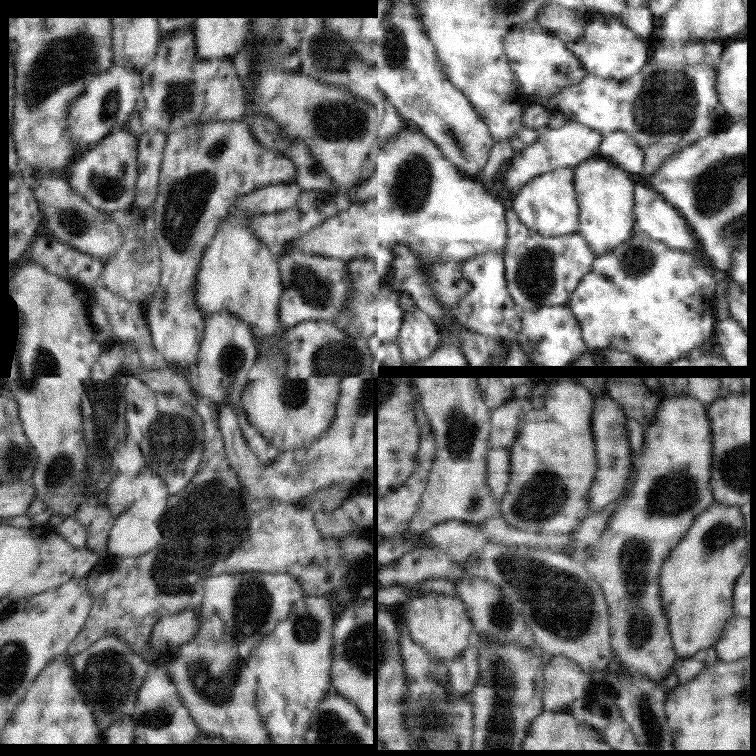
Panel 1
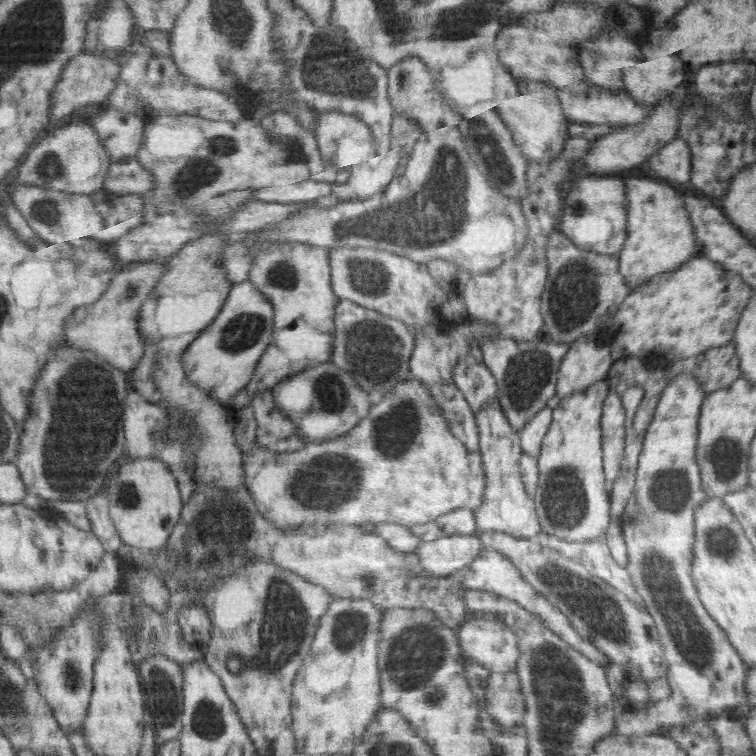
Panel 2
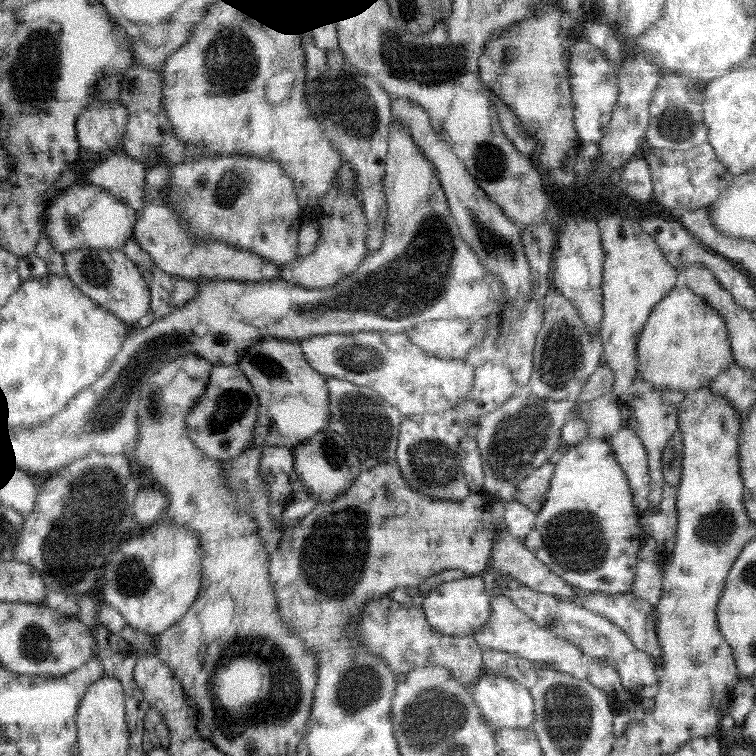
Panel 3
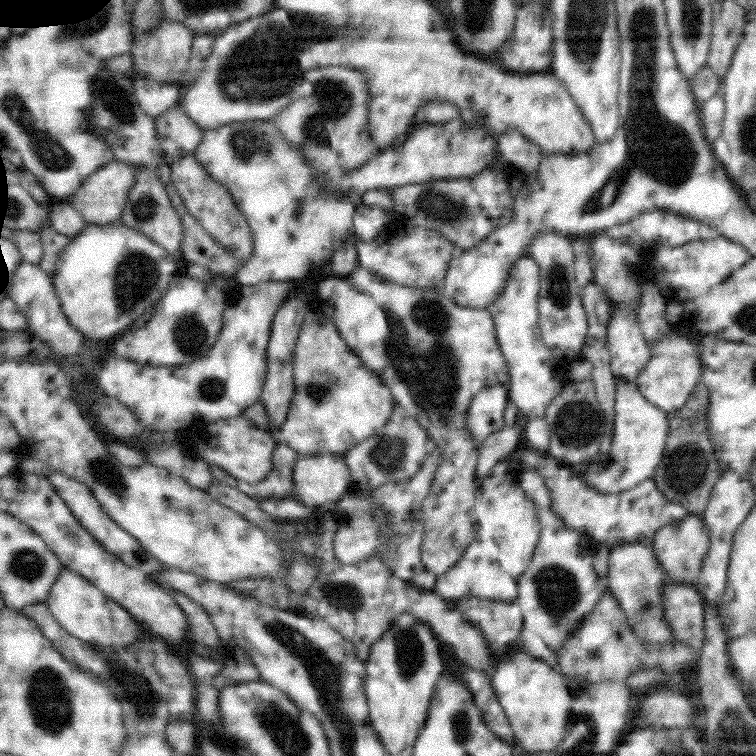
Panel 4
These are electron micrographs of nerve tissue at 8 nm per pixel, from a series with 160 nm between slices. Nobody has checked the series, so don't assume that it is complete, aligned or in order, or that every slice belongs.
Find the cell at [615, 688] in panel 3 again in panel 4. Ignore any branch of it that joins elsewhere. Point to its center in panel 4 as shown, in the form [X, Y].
[557, 589]

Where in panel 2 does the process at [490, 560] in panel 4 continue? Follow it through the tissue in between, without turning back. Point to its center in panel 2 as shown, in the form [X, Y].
[445, 557]

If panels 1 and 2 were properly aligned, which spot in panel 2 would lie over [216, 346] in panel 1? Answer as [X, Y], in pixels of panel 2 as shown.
[234, 315]

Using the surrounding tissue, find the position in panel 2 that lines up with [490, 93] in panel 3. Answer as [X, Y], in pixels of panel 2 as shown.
[499, 52]

